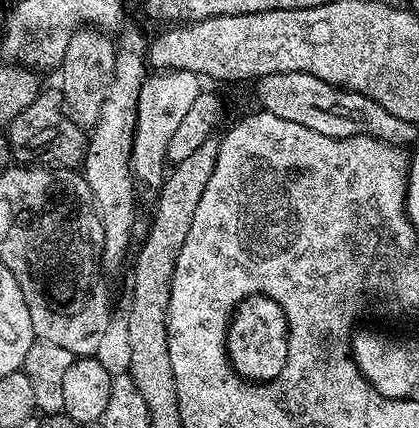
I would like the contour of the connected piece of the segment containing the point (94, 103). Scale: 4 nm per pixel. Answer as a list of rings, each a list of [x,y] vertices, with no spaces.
[[[78,29],[71,41],[67,41],[67,53],[63,53],[63,61],[56,67],[55,75],[61,82],[59,90],[65,112],[83,129],[91,129],[97,123],[109,83],[113,80],[115,55],[114,40],[93,29]]]

